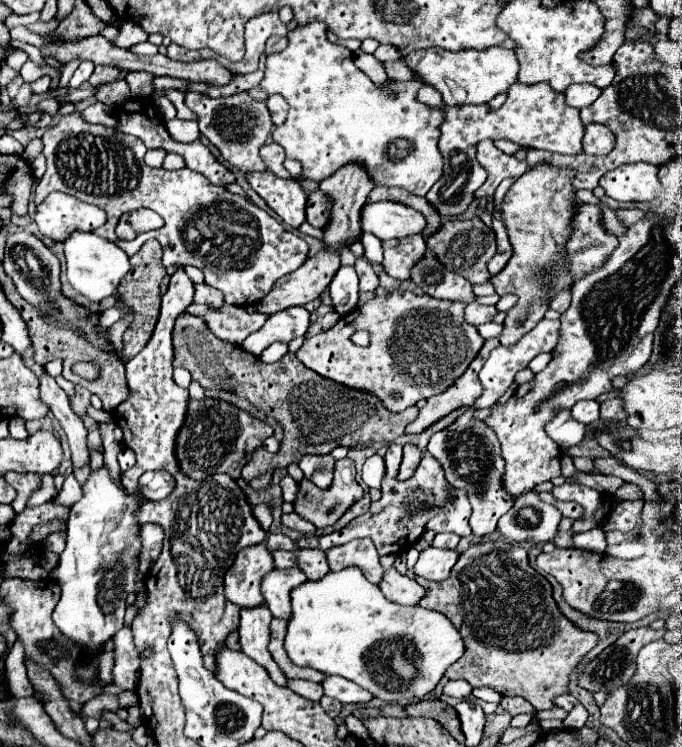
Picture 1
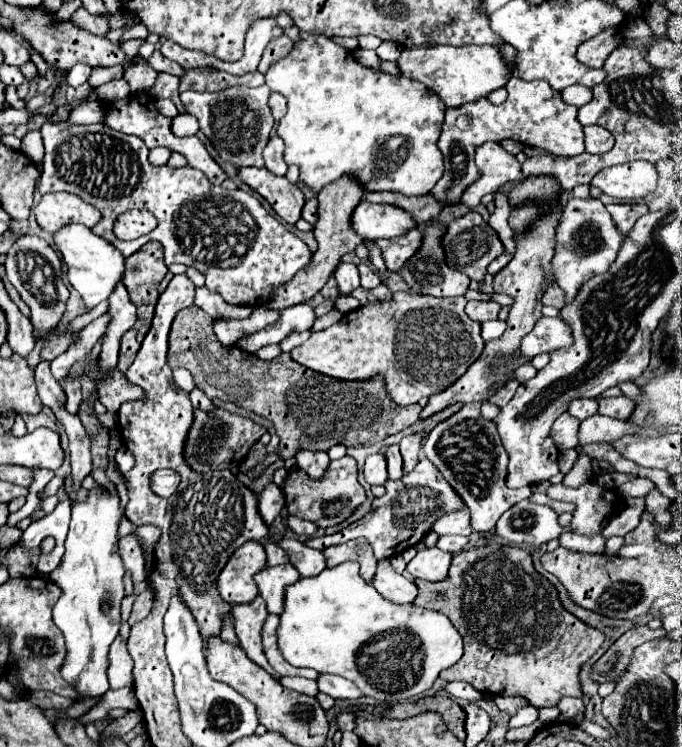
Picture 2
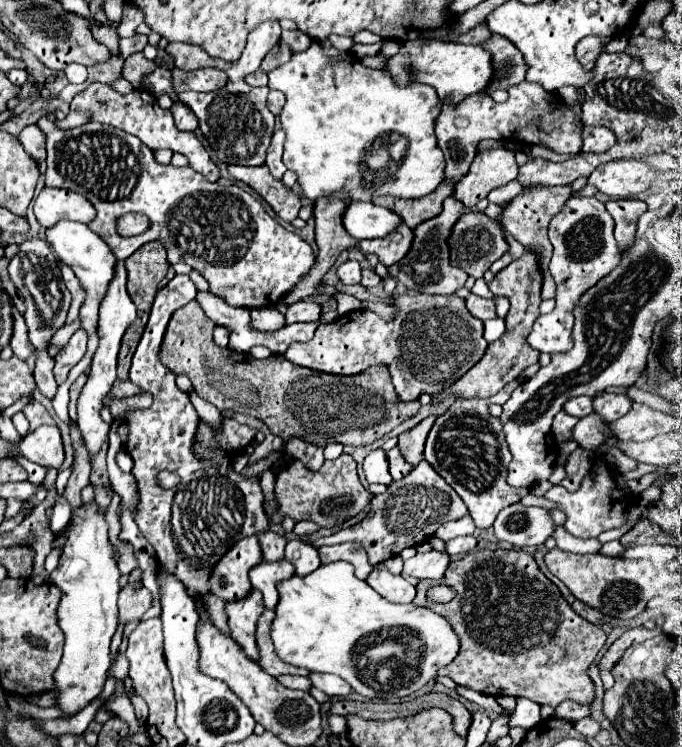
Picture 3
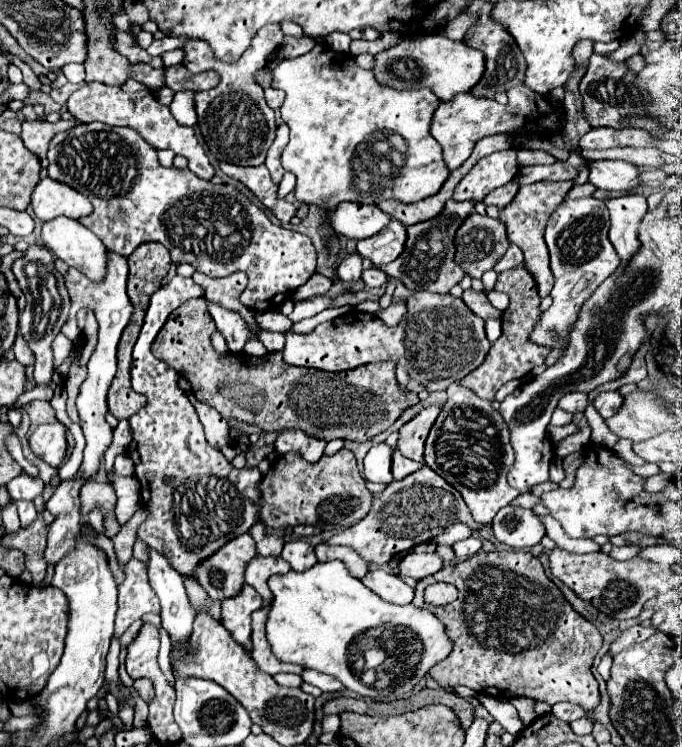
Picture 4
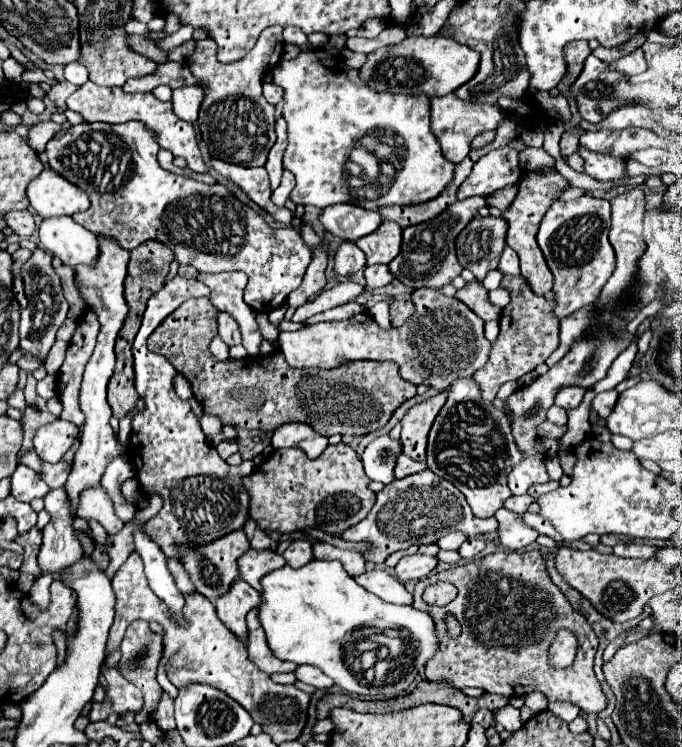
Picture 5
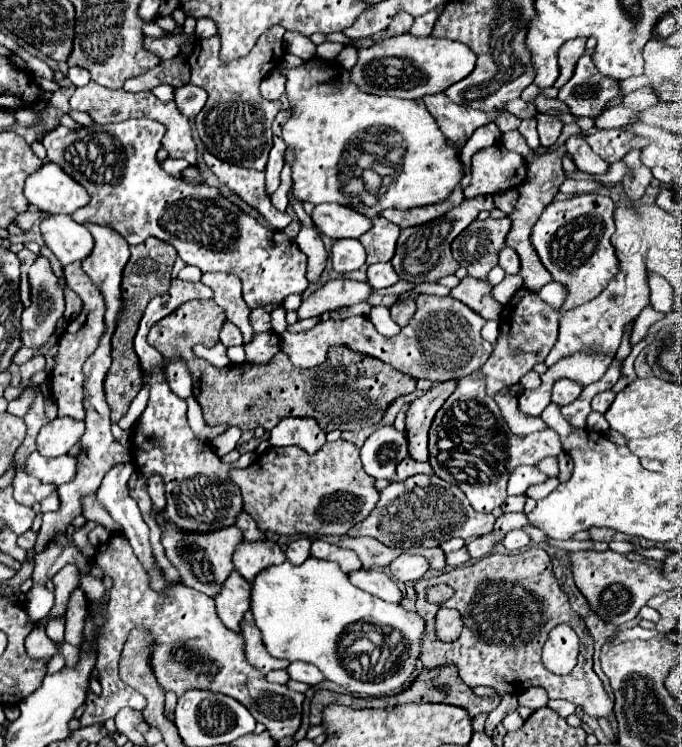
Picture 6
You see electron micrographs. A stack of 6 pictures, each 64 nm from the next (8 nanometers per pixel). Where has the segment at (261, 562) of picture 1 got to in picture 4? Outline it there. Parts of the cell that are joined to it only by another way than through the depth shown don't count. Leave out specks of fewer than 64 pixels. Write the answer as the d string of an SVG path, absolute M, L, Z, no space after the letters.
M240 534L202 560L194 570L194 580L212 600L224 600L236 594L240 584L244 584L244 564L250 560L250 556L256 556L252 536Z

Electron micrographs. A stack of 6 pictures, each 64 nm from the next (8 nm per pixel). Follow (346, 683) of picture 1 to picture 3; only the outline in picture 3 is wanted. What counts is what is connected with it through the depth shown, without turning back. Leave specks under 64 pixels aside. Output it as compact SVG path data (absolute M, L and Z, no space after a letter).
M312 672L308 678L310 678L312 686L316 686L318 690L322 690L328 696L348 696L352 692L352 688L340 676L334 676L334 674Z

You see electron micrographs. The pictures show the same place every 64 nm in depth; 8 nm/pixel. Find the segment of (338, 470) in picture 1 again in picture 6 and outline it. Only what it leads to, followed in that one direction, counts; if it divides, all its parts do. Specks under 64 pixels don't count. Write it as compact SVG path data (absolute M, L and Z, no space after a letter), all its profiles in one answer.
M342 438L326 442L316 454L308 454L296 446L270 446L248 468L232 468L228 478L240 488L244 510L262 532L344 536L348 528L362 522L380 500L374 486L376 478L362 470L358 446Z

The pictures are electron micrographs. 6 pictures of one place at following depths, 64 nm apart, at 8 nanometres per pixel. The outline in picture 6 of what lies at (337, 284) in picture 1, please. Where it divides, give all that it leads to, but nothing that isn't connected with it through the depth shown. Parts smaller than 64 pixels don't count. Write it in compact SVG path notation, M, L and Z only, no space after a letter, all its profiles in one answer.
M342 238L332 244L332 264L338 272L350 272L364 264L366 252L360 240L356 238Z

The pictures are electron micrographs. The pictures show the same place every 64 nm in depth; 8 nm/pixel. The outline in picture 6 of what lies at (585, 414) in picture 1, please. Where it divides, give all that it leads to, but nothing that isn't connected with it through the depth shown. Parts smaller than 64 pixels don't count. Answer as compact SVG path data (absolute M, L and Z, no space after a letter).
M562 378L562 380L556 380L554 386L552 386L552 402L558 404L558 406L564 406L564 404L570 404L578 398L578 394L582 392L582 386L568 380L568 378Z

